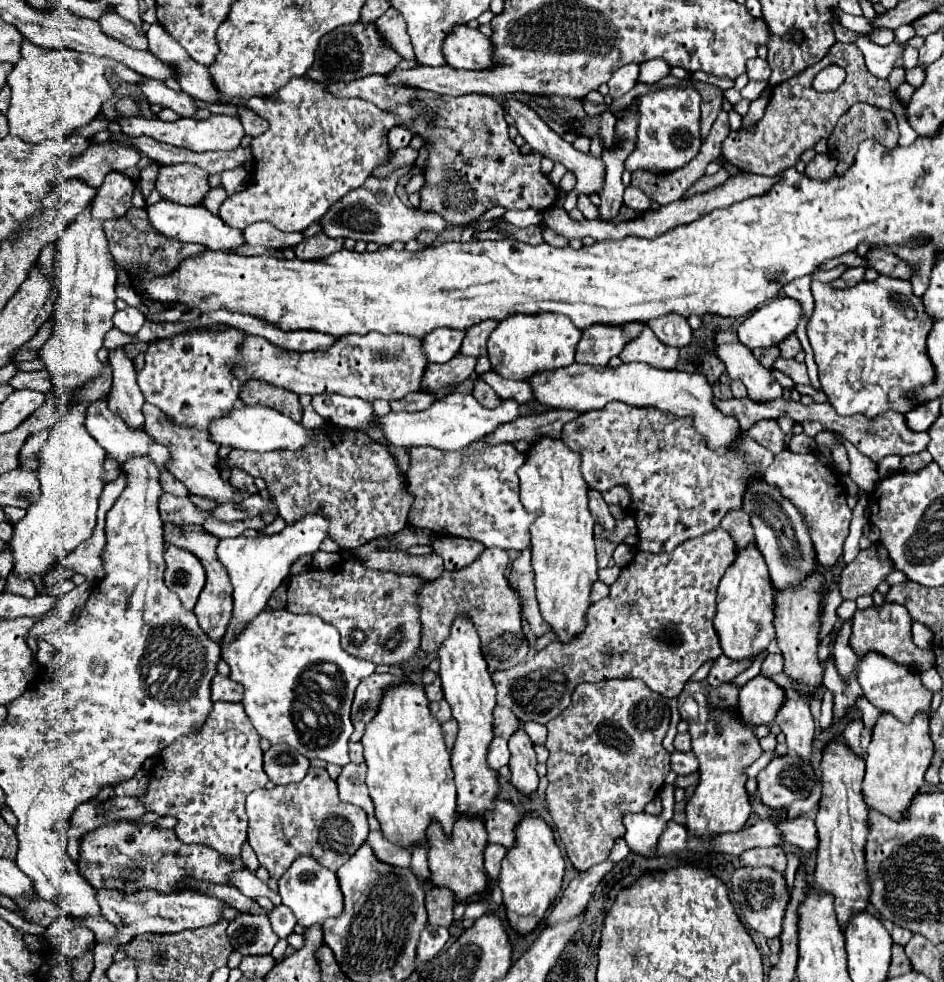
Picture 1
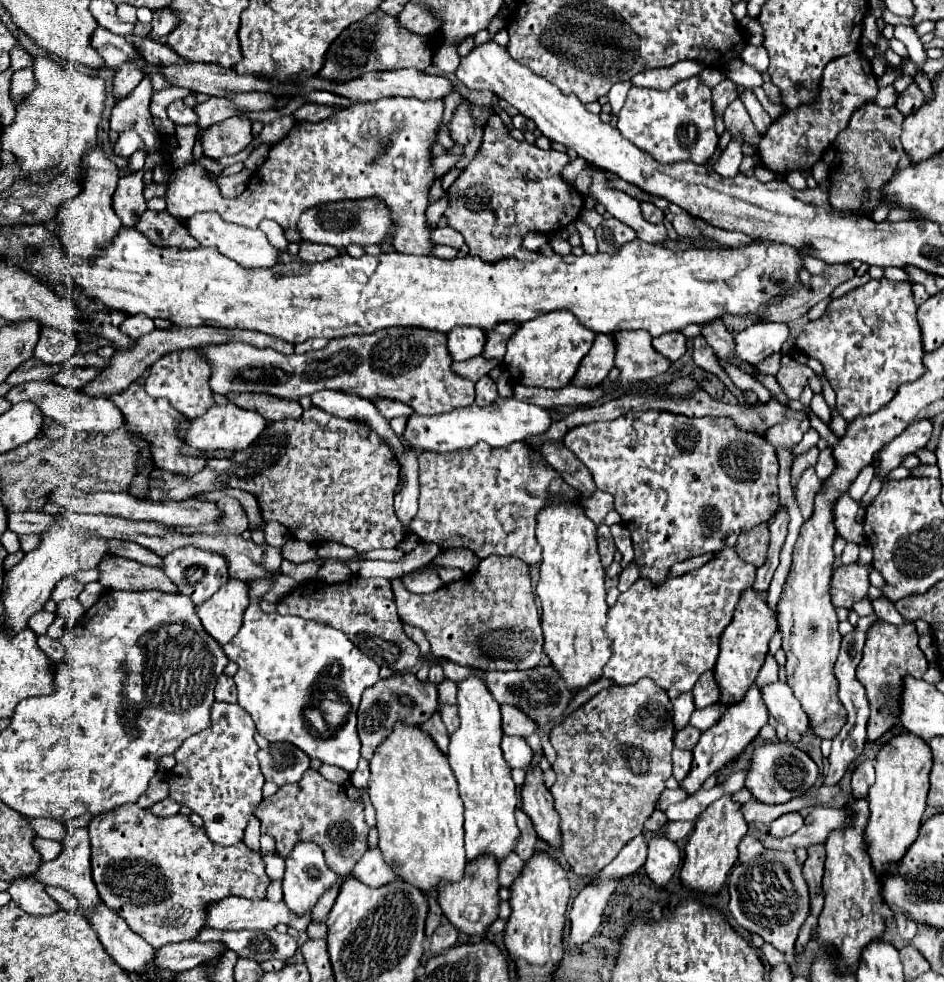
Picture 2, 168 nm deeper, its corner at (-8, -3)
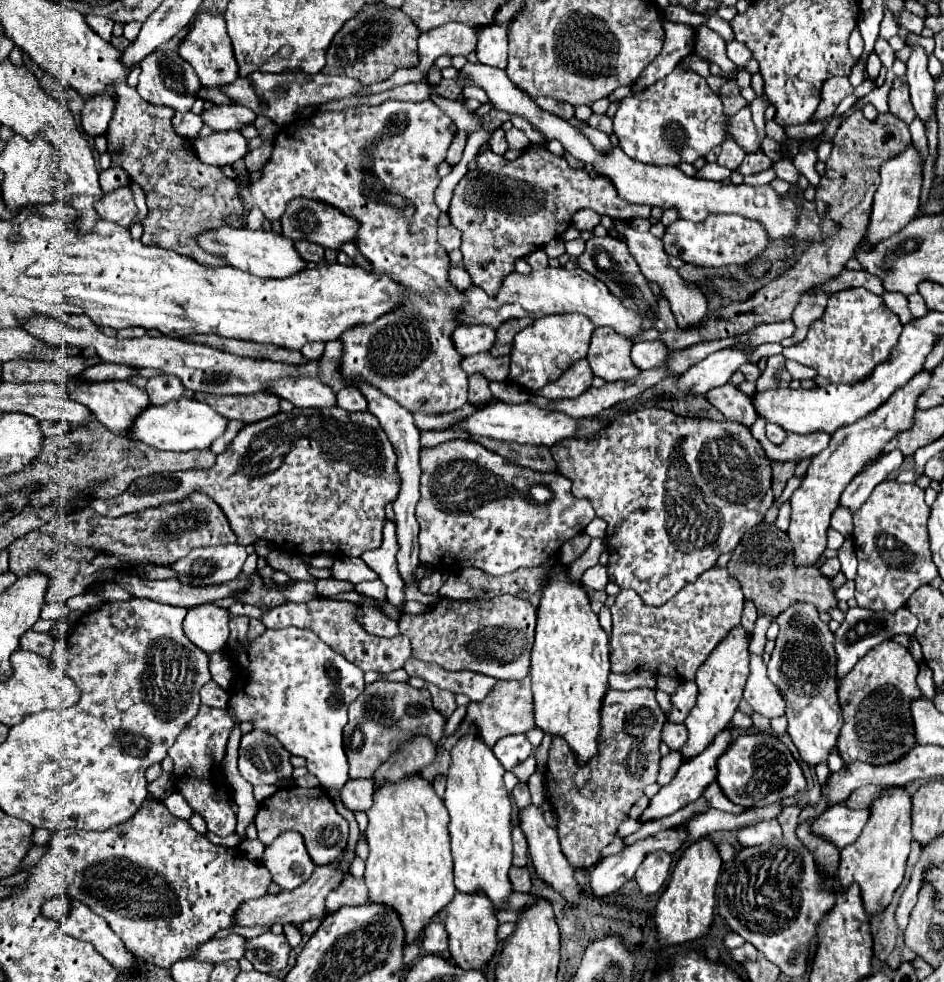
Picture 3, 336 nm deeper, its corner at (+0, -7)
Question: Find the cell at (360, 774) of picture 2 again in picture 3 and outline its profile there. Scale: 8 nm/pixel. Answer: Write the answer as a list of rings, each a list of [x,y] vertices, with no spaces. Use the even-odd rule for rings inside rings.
[[[357,779],[347,781],[347,785],[341,789],[341,801],[349,811],[365,811],[371,807],[371,795],[373,795],[373,781],[371,779]]]

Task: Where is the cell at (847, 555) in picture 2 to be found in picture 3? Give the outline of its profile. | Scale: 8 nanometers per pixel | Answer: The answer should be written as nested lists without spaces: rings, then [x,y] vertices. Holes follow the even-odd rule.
[[[833,557],[833,559],[825,559],[825,563],[821,565],[821,573],[827,575],[827,577],[835,577],[839,571],[841,571],[841,563],[839,563],[837,557]]]

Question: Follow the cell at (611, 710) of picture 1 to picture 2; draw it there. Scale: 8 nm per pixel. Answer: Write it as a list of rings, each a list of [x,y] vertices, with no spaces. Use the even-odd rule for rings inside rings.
[[[641,679],[627,687],[613,685],[599,691],[553,729],[551,745],[557,751],[557,761],[553,765],[557,781],[549,791],[561,817],[563,855],[577,875],[595,877],[617,857],[625,847],[625,841],[643,833],[643,823],[655,811],[655,803],[665,789],[665,781],[671,777],[673,735],[671,701],[667,693],[649,679]]]

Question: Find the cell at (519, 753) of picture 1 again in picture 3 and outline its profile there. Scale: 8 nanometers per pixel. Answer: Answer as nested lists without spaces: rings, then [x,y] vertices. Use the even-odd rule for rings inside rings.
[[[529,805],[529,807],[521,809],[519,819],[521,819],[521,829],[523,829],[523,833],[527,837],[527,843],[529,843],[529,857],[533,861],[535,869],[537,869],[537,875],[543,881],[547,881],[551,887],[555,887],[571,905],[579,903],[581,887],[573,877],[573,867],[567,863],[567,859],[565,859],[565,855],[561,851],[561,845],[557,841],[557,831],[545,823],[543,809],[537,807],[537,805]]]

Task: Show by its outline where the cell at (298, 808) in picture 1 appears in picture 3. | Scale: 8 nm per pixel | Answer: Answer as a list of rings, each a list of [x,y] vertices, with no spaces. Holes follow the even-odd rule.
[[[295,785],[295,787],[279,789],[273,797],[265,799],[259,805],[255,825],[257,825],[257,831],[259,831],[259,841],[263,845],[271,845],[285,831],[301,833],[303,839],[305,839],[305,847],[307,847],[311,859],[315,861],[315,865],[333,863],[343,853],[343,849],[347,847],[347,839],[349,839],[347,819],[343,819],[337,813],[331,797],[321,787],[303,789],[303,787]]]

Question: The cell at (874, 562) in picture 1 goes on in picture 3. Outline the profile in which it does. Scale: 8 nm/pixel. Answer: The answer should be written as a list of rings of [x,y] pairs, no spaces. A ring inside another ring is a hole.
[[[761,523],[749,529],[749,533],[745,533],[737,549],[731,553],[727,571],[741,583],[745,599],[755,603],[759,615],[777,617],[795,601],[813,603],[819,611],[831,611],[837,607],[831,577],[821,577],[819,567],[795,569],[791,539],[787,533],[777,529],[775,523]]]

